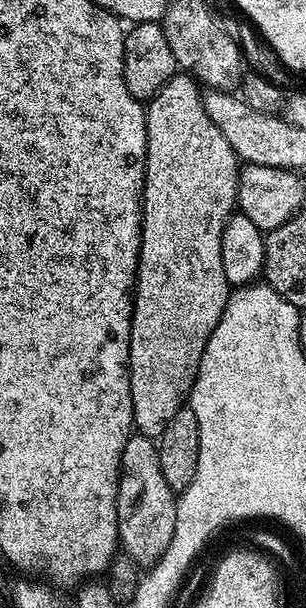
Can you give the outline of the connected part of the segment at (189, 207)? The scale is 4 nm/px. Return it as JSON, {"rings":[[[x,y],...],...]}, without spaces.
{"rings":[[[185,71],[175,72],[167,79],[160,91],[151,97],[145,106],[146,111],[146,178],[142,184],[142,242],[138,252],[138,272],[134,278],[132,290],[132,308],[130,310],[130,390],[132,391],[132,411],[134,412],[134,429],[145,437],[157,439],[168,427],[168,419],[176,415],[176,411],[184,408],[184,402],[190,396],[190,388],[198,377],[200,359],[204,355],[204,347],[208,347],[208,339],[212,339],[212,331],[216,331],[216,323],[220,323],[220,315],[224,315],[224,307],[228,303],[232,286],[224,279],[224,259],[220,259],[220,239],[226,226],[226,221],[235,212],[238,203],[238,171],[240,162],[232,151],[228,139],[208,119],[208,111],[204,107],[203,90]]]}

